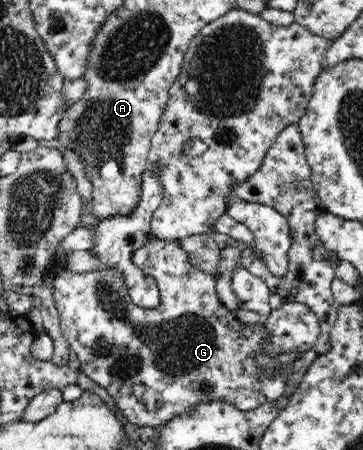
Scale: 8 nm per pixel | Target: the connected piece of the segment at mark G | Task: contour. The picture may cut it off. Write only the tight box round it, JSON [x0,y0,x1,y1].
[52,237,287,427]

